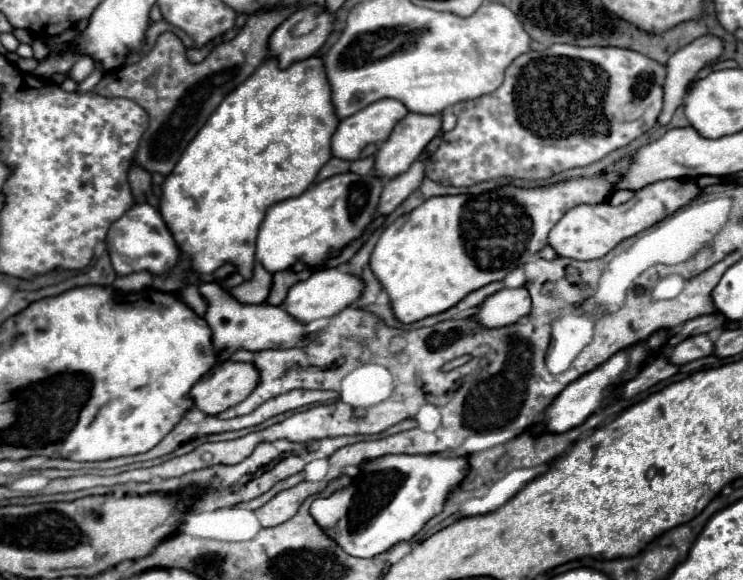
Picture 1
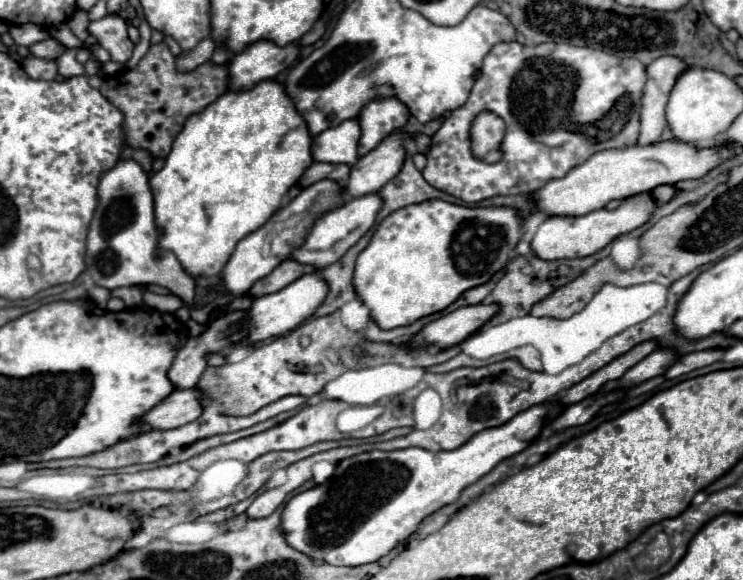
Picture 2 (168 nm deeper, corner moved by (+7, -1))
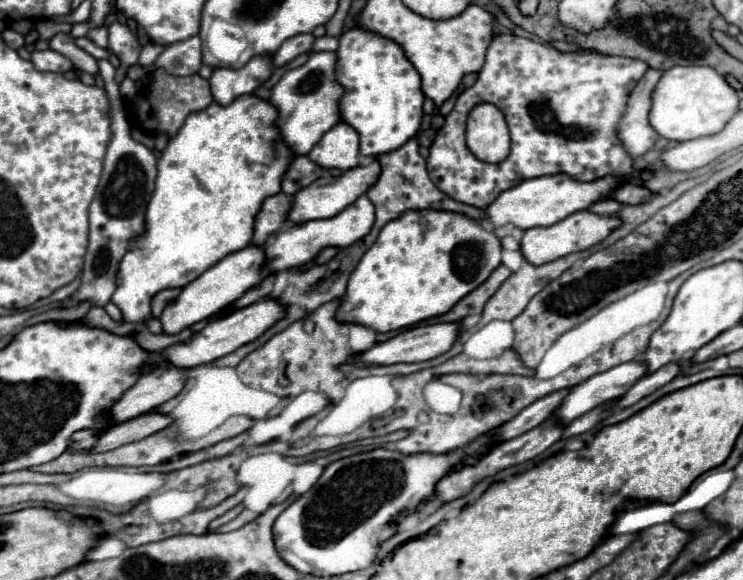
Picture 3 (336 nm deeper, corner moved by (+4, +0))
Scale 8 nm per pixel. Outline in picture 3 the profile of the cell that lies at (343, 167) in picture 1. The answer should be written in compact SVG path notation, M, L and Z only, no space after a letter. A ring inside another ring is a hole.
M277 193L269 199L265 199L259 215L255 217L255 235L253 243L263 245L269 241L271 235L275 235L287 221L287 209L291 209L291 197L285 193Z

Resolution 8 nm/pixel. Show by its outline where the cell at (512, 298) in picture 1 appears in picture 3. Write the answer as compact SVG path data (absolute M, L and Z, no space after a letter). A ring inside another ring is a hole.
M433 323L433 325L419 325L413 329L407 329L403 333L397 333L395 337L377 343L375 347L359 353L355 357L357 363L375 363L375 365L393 365L393 363L413 363L413 361L427 361L433 357L439 357L443 353L447 353L453 343L459 339L461 335L461 323Z

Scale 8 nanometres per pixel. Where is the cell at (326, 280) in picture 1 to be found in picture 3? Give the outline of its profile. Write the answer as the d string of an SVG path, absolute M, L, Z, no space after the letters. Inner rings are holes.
M265 297L261 301L251 303L249 307L243 309L235 309L231 313L227 313L221 319L211 319L205 329L197 331L193 335L193 339L189 341L189 345L173 345L169 349L165 349L163 353L159 353L159 357L165 357L167 361L171 361L175 367L197 367L203 363L211 363L219 357L225 357L227 353L233 353L235 349L255 341L255 337L261 337L271 325L275 325L275 321L279 321L279 317L283 317L283 309L279 309L279 305L275 305L275 301L271 301L271 297Z

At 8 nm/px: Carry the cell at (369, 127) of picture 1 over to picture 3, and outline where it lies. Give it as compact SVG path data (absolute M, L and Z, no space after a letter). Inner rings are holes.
M343 121L337 123L321 137L321 141L309 151L307 157L311 157L311 161L323 169L353 169L359 157L357 131Z

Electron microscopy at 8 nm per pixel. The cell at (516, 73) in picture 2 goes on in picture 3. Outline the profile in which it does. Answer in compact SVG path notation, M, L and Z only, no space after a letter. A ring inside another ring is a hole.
M513 33L497 35L487 49L487 61L479 71L479 79L473 87L465 89L457 97L455 109L445 117L445 125L439 129L431 145L427 165L451 165L451 169L427 169L431 181L435 181L435 185L449 197L473 207L487 207L491 201L495 201L495 197L499 197L499 193L503 193L503 189L511 189L511 185L507 185L507 177L499 177L499 173L487 173L491 163L483 163L473 157L465 145L465 119L471 107L477 103L493 103L505 113L507 125L511 129L511 157L507 157L507 161L519 161L519 165L523 165L523 181L553 173L567 173L581 181L591 181L609 173L619 175L621 179L629 177L633 169L633 157L619 141L619 121L627 109L627 97L647 69L649 67L639 59L611 57L591 49L561 53L549 43L537 43Z

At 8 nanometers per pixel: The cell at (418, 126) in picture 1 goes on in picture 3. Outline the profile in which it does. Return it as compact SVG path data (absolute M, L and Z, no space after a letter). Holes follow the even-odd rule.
M371 161L367 167L353 167L345 173L341 173L339 177L323 175L319 181L301 189L293 197L293 207L289 211L289 221L305 223L305 221L311 221L311 219L327 219L327 217L337 215L347 205L351 205L355 199L365 195L367 189L371 187L371 181L375 181L375 177L379 177L379 161Z

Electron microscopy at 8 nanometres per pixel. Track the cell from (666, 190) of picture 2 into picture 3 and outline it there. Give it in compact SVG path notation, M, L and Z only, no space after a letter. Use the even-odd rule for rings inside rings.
M625 183L621 187L615 189L613 193L613 199L625 203L625 205L641 205L641 203L647 203L651 199L651 191L647 187L641 187L641 185L633 185L633 183Z

